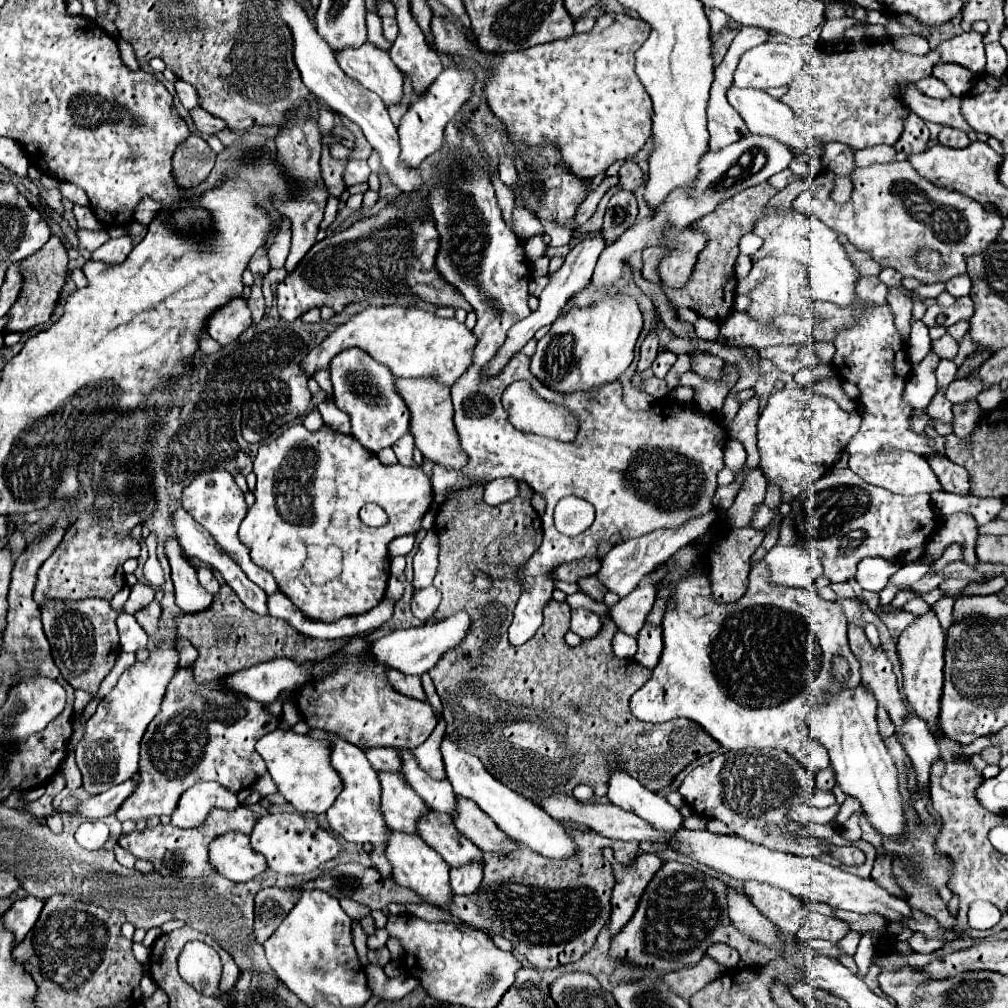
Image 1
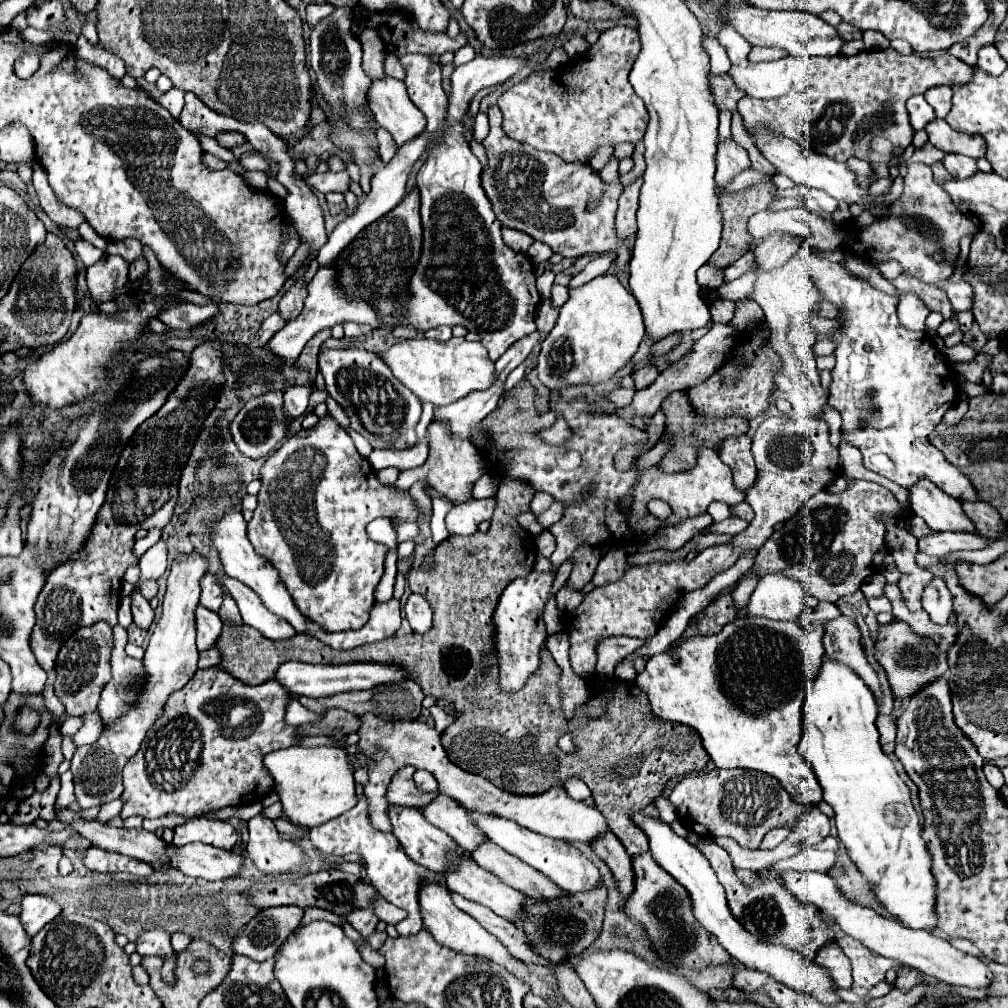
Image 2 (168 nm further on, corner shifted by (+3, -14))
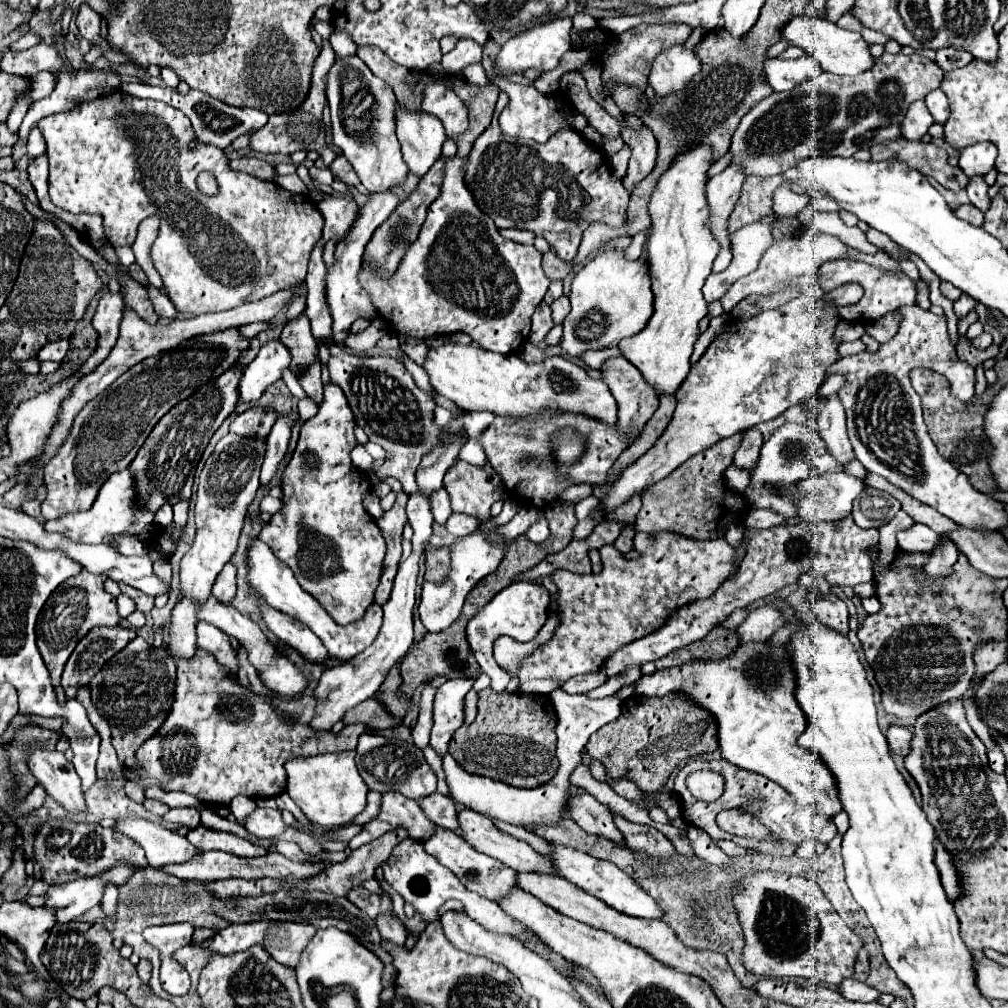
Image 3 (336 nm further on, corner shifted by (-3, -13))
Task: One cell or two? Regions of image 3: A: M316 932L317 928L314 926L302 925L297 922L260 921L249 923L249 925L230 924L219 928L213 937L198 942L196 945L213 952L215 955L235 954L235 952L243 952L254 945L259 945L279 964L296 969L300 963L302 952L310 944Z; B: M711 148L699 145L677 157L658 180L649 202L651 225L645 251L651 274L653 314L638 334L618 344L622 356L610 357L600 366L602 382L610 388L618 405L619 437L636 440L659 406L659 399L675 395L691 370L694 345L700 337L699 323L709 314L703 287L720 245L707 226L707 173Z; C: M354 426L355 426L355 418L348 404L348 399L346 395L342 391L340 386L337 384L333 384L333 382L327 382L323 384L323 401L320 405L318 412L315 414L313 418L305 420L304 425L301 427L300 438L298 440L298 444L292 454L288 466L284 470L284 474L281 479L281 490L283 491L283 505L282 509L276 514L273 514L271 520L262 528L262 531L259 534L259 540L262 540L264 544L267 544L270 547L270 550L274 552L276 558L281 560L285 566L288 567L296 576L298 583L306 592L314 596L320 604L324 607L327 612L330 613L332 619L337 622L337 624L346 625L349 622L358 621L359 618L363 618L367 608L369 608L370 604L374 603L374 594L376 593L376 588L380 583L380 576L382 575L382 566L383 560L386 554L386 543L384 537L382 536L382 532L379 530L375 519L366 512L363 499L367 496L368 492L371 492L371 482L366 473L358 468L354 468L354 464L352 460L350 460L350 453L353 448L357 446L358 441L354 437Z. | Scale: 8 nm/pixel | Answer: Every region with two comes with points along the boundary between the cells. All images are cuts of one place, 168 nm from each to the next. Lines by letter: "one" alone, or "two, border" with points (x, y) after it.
A: one
B: two, border (622, 357), (625, 357), (635, 367), (658, 399)
C: one

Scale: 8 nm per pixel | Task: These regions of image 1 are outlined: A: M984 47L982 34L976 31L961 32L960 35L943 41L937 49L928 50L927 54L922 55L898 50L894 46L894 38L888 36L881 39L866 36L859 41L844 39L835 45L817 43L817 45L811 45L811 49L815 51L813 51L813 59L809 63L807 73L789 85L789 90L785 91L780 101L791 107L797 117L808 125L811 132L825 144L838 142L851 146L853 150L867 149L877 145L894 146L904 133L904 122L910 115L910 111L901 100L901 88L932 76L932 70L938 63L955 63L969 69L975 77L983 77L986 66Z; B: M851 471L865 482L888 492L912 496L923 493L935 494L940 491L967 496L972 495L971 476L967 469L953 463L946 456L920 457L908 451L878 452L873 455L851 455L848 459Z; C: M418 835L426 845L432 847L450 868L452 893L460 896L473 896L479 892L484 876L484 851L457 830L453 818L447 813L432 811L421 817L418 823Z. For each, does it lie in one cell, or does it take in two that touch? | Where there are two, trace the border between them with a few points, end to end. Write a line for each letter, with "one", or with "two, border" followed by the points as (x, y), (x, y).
A: one
B: two, border (926, 458), (934, 474), (943, 490)
C: two, border (483, 864), (468, 863), (450, 869)

